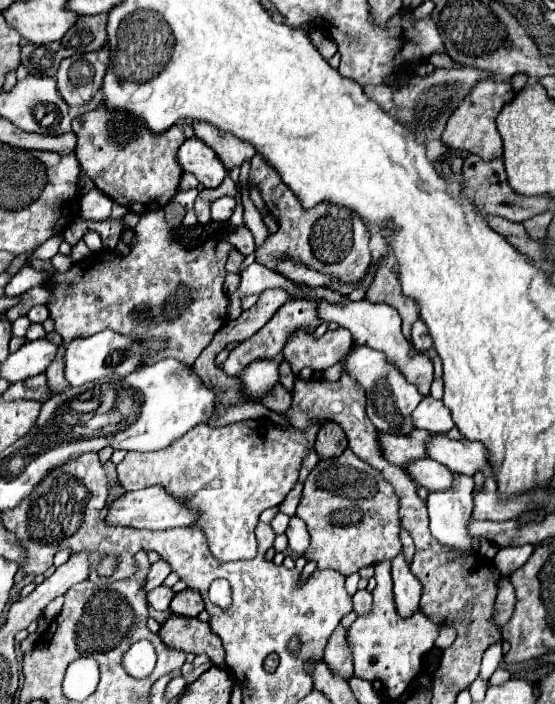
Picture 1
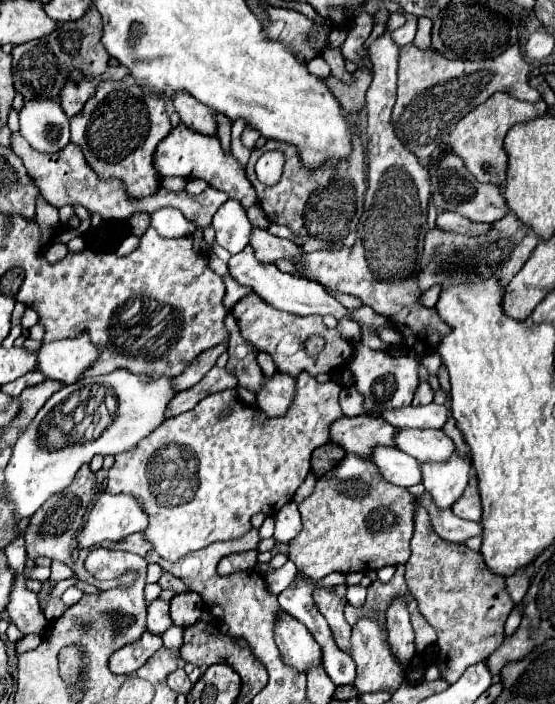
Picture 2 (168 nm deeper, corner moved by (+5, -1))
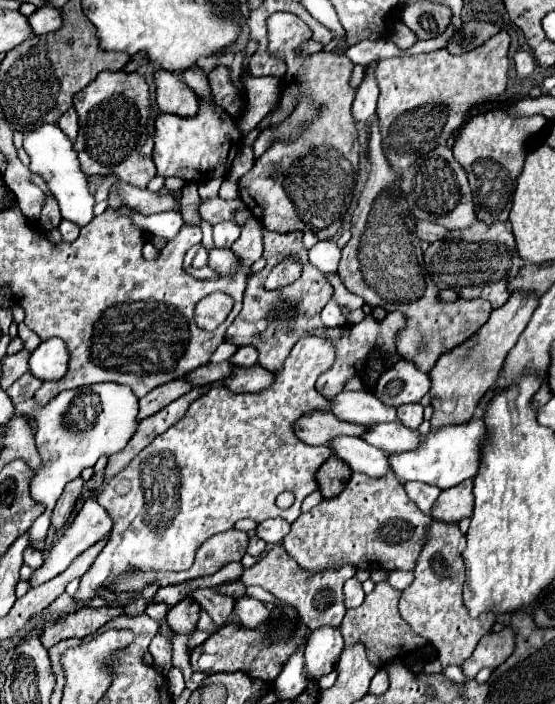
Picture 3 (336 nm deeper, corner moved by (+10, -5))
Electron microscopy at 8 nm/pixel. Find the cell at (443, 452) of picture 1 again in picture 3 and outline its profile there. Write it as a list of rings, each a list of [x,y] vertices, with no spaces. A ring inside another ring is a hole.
[[[396,421],[396,423],[370,425],[362,439],[392,455],[402,451],[414,451],[414,447],[418,447],[418,443],[422,443],[424,437],[418,433],[418,429],[404,427],[400,421]]]

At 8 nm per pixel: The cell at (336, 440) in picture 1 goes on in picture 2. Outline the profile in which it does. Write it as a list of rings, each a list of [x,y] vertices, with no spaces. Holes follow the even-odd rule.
[[[327,443],[327,445],[323,445],[323,447],[319,447],[319,449],[315,449],[313,451],[313,459],[311,459],[311,471],[313,471],[313,475],[319,479],[319,477],[323,477],[327,471],[331,471],[341,459],[345,457],[345,451],[339,447],[339,445],[335,445],[335,443]]]

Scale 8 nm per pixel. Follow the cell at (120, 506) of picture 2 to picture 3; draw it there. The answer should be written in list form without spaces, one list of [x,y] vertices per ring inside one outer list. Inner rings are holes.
[[[88,499],[88,501],[82,505],[82,509],[78,511],[76,519],[64,529],[62,537],[48,549],[48,553],[46,553],[46,557],[44,557],[44,565],[34,571],[34,575],[32,575],[32,579],[30,579],[30,585],[32,585],[32,587],[38,587],[38,585],[50,581],[52,577],[60,575],[62,571],[66,571],[66,567],[68,567],[80,553],[84,553],[84,551],[86,551],[88,547],[92,547],[94,543],[98,543],[98,541],[102,541],[102,539],[108,539],[110,533],[112,533],[112,527],[114,527],[114,519],[110,517],[110,513],[108,513],[106,509],[102,509],[102,505],[96,503],[96,499]]]

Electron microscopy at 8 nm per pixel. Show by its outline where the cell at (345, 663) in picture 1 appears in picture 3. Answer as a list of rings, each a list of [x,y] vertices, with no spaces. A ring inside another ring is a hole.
[[[274,545],[270,551],[266,551],[258,563],[250,569],[244,569],[240,581],[248,587],[248,585],[258,585],[266,591],[270,591],[274,597],[278,597],[284,605],[292,605],[298,611],[300,621],[310,629],[320,629],[320,627],[334,627],[338,629],[342,623],[342,617],[346,613],[344,607],[344,593],[342,593],[342,585],[346,579],[354,577],[356,569],[350,565],[344,565],[338,571],[320,571],[320,573],[310,573],[304,571],[296,565],[296,561],[292,557],[288,557],[288,553],[284,551],[282,545]]]

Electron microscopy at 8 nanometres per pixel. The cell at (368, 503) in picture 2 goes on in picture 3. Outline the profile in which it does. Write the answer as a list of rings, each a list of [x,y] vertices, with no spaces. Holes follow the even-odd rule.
[[[352,473],[342,493],[338,493],[338,497],[322,499],[312,511],[302,513],[292,523],[292,531],[282,539],[282,545],[286,553],[294,557],[304,571],[334,569],[334,567],[342,567],[342,563],[352,563],[354,569],[362,569],[362,571],[374,571],[374,569],[412,571],[414,561],[422,549],[422,541],[426,537],[426,525],[430,521],[432,519],[422,515],[416,503],[410,501],[410,497],[406,495],[404,487],[400,485],[394,473],[388,473],[386,477],[380,479],[370,479],[364,473]]]

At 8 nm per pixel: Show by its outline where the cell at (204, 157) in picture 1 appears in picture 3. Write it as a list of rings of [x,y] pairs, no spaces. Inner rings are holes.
[[[222,65],[210,71],[208,81],[216,99],[216,107],[210,107],[208,103],[200,101],[200,111],[192,119],[168,113],[156,119],[152,159],[160,177],[180,177],[188,183],[202,183],[212,177],[224,179],[228,175],[232,159],[236,157],[236,151],[242,145],[242,135],[238,129],[238,119],[242,115],[242,97],[238,99],[238,91],[228,79],[228,69]]]

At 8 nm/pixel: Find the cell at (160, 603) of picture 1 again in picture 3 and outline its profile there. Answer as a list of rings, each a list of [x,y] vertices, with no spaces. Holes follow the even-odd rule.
[[[158,631],[158,635],[150,643],[150,653],[154,657],[154,667],[162,675],[168,675],[168,671],[172,667],[172,663],[170,663],[170,657],[172,657],[172,641]]]

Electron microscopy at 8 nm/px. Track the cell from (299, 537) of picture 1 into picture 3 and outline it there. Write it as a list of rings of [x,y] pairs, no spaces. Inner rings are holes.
[[[266,519],[258,525],[256,529],[256,535],[266,541],[266,543],[280,543],[288,533],[290,533],[290,523],[284,521],[284,519]]]

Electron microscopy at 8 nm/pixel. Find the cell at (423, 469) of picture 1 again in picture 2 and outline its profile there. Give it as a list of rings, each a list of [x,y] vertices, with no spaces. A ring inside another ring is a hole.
[[[375,447],[369,457],[385,481],[401,487],[411,487],[421,483],[419,461],[411,459],[411,455],[395,449],[395,447]]]

